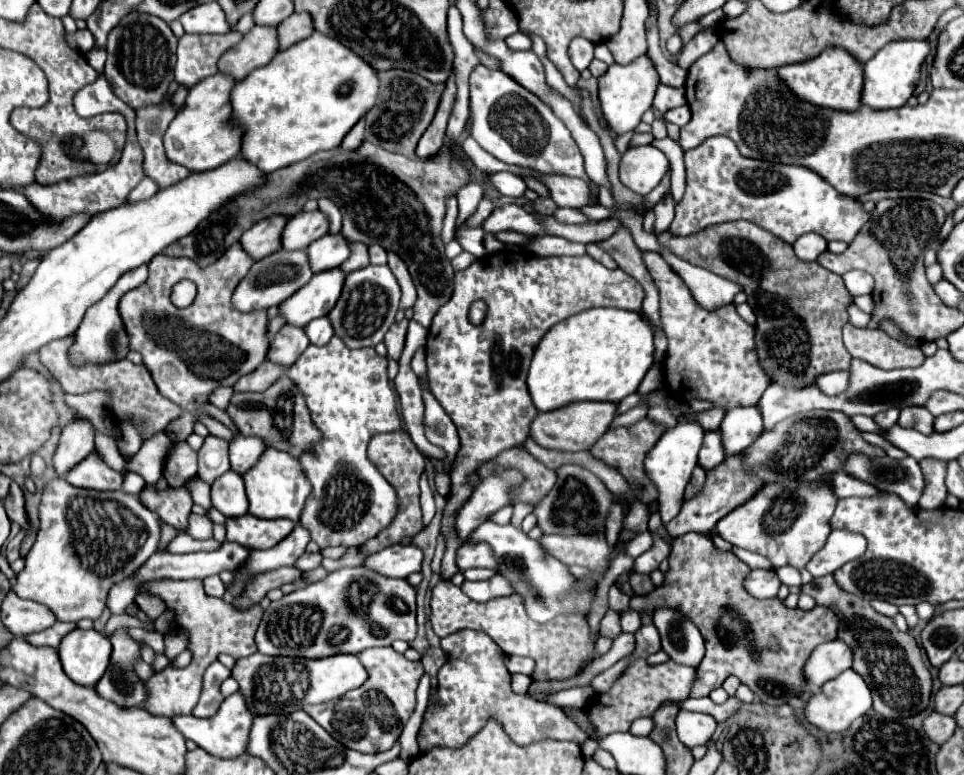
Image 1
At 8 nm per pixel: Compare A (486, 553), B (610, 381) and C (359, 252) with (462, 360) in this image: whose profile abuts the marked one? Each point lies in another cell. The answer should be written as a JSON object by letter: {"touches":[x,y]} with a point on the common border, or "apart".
{"A":{"touches":[456,556]},"B":{"touches":[554,325]},"C":"apart"}

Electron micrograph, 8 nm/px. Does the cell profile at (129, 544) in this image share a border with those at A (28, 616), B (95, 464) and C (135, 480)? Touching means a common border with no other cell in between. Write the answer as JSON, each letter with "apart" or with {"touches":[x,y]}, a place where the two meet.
{"A":{"touches":[35,601]},"B":{"touches":[89,488]},"C":{"touches":[128,492]}}

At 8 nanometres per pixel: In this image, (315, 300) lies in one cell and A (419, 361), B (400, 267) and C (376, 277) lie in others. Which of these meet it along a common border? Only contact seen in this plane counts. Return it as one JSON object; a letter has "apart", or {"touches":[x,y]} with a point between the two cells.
{"A":"apart","B":"apart","C":{"touches":[336,302]}}

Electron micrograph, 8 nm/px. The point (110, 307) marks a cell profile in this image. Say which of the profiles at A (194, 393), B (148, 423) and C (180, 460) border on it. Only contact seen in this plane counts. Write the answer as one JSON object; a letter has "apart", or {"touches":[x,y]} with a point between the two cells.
{"A":{"touches":[119,309]},"B":{"touches":[88,364]},"C":"apart"}

